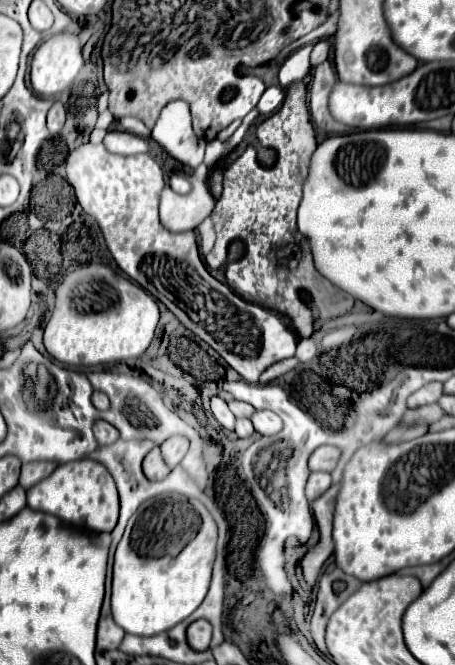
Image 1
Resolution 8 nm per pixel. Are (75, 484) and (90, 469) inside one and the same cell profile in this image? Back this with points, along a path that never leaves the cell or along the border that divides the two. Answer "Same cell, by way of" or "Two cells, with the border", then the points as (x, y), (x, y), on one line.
Same cell, by way of (84, 477)

